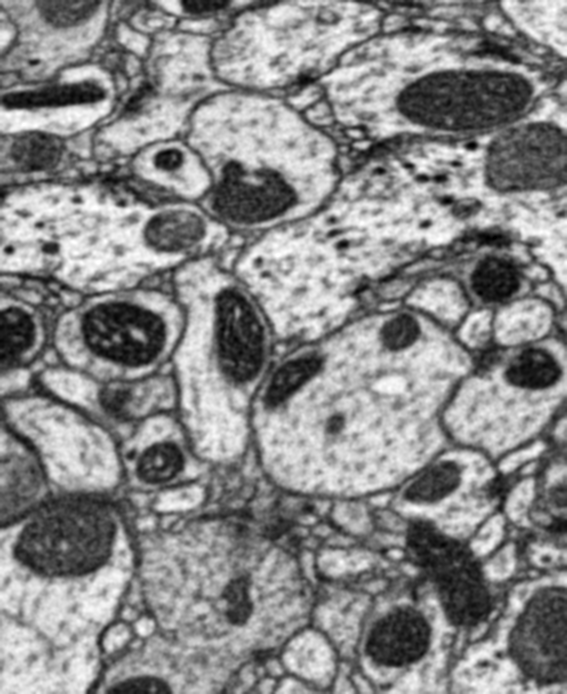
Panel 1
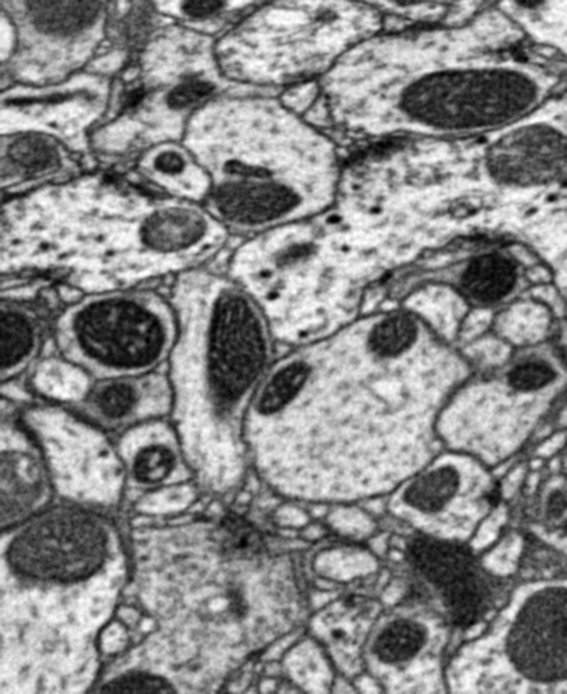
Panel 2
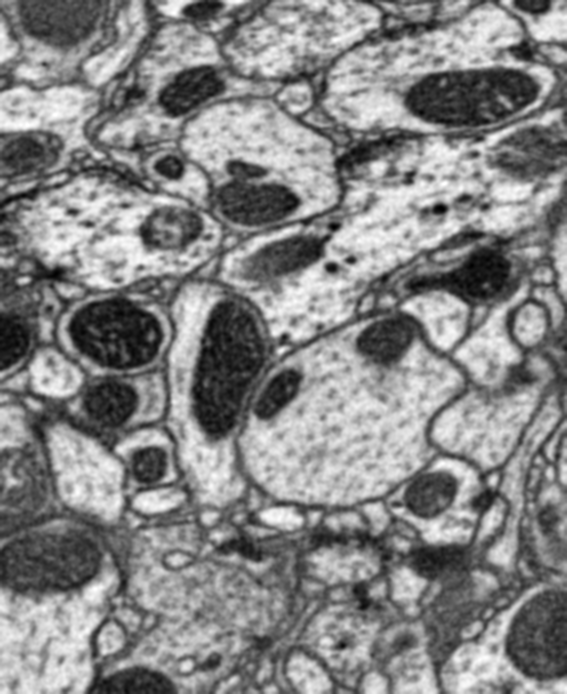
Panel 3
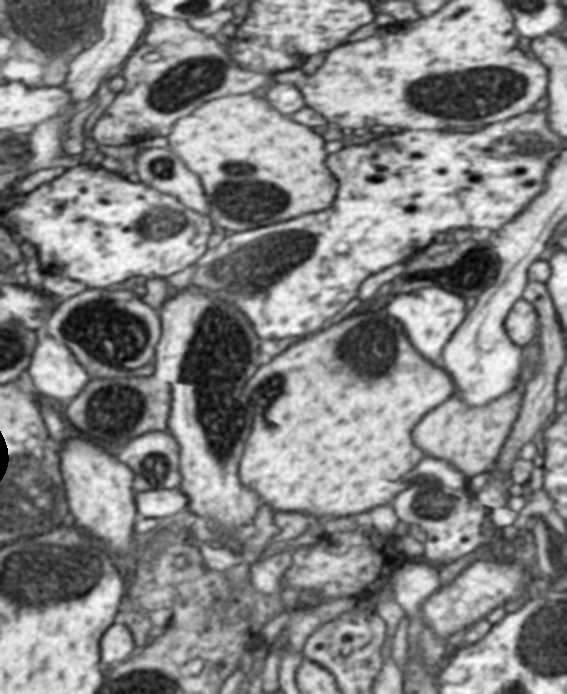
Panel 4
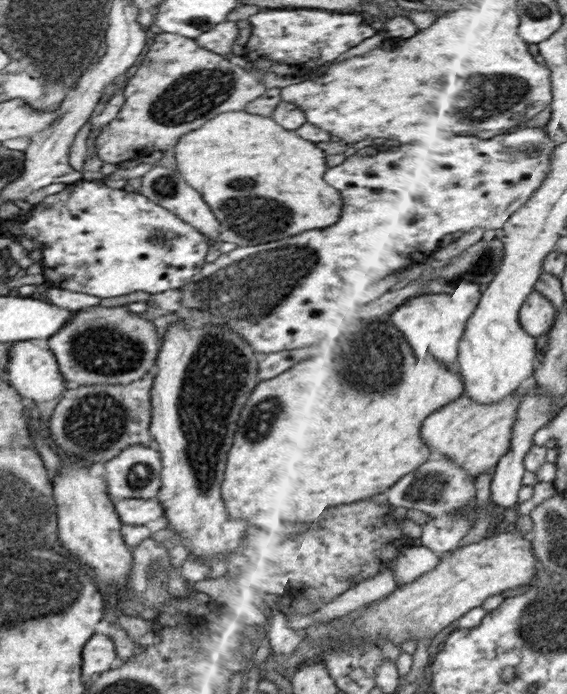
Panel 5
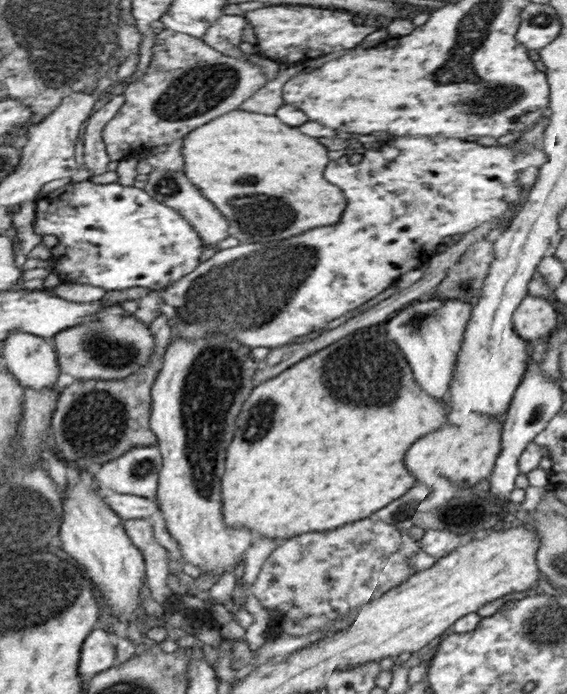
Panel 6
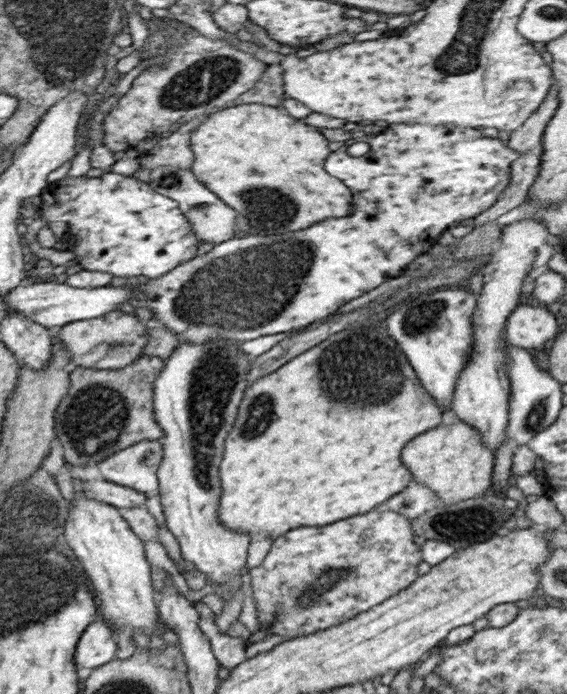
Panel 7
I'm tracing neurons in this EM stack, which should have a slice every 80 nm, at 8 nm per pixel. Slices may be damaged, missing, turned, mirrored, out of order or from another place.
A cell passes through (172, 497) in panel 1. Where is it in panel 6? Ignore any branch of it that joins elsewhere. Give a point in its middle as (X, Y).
(129, 508)

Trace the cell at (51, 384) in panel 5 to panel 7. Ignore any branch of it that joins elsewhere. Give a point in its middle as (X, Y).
(32, 344)

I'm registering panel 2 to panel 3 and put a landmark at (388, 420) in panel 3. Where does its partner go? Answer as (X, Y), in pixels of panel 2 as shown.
(388, 420)

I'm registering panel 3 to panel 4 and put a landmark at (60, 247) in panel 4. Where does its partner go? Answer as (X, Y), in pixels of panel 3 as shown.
(69, 250)

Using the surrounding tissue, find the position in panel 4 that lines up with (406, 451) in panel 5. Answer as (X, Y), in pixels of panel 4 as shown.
(391, 460)

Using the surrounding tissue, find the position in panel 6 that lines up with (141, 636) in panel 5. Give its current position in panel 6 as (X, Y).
(144, 633)

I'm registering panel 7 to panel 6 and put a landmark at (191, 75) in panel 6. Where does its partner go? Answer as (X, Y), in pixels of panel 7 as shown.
(194, 66)

